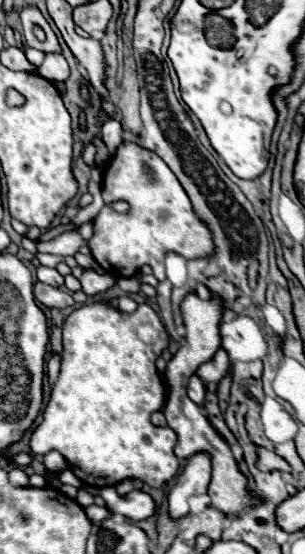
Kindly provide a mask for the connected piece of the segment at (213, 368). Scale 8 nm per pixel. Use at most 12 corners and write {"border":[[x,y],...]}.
{"border":[[224,349],[196,371],[206,385],[228,373],[230,357]]}

